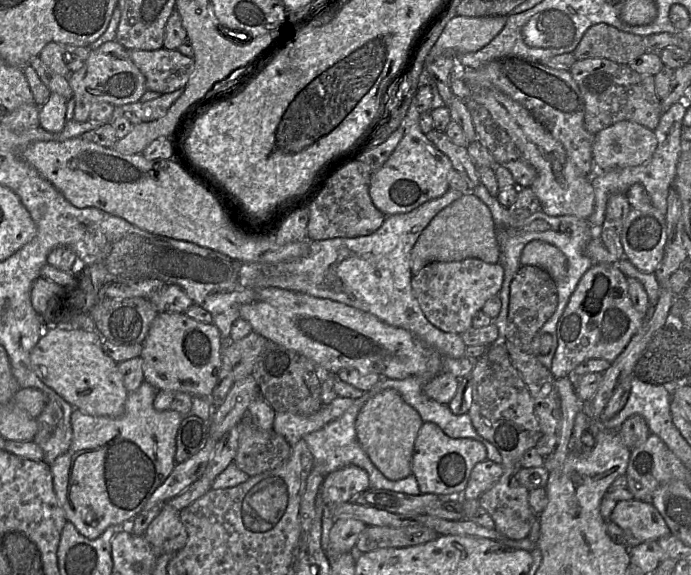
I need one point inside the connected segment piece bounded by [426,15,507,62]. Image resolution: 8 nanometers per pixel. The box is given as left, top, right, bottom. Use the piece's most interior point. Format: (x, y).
(462, 34)

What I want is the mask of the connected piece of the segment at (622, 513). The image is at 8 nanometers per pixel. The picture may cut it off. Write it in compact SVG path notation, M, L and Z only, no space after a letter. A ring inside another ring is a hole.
M636 499L617 502L609 520L622 529L629 548L672 534L651 503Z

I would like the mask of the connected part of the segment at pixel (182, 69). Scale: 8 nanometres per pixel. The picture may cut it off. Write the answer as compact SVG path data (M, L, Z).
M130 50L129 55L145 78L146 89L170 93L184 88L194 69L193 58L175 50Z

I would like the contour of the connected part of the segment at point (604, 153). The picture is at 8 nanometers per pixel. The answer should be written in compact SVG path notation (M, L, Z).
M624 120L595 134L592 156L597 171L639 166L649 161L657 148L655 132Z

